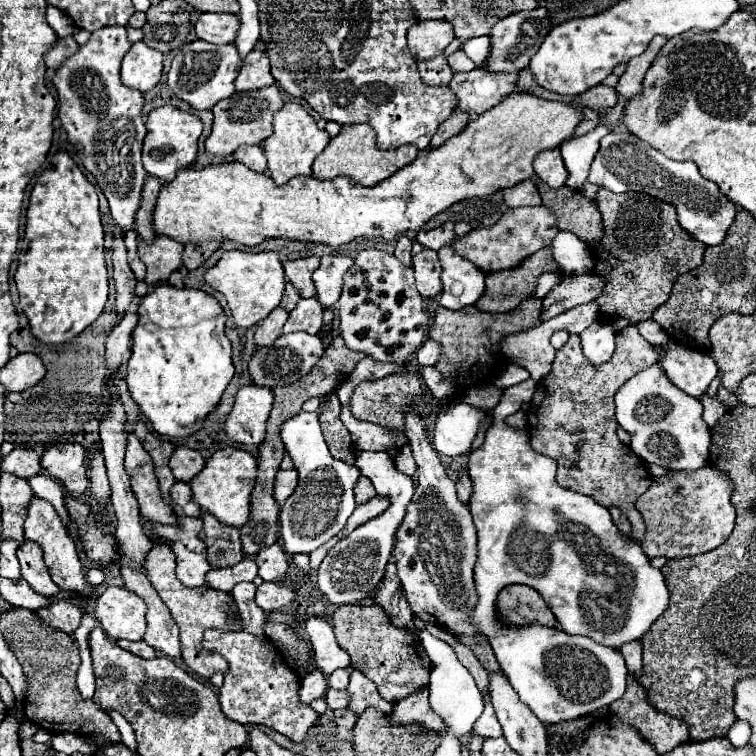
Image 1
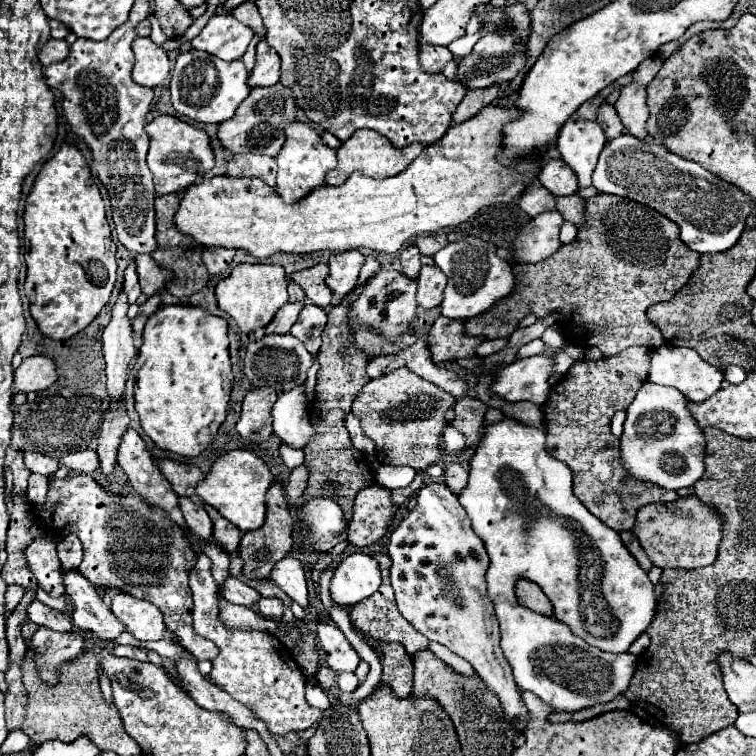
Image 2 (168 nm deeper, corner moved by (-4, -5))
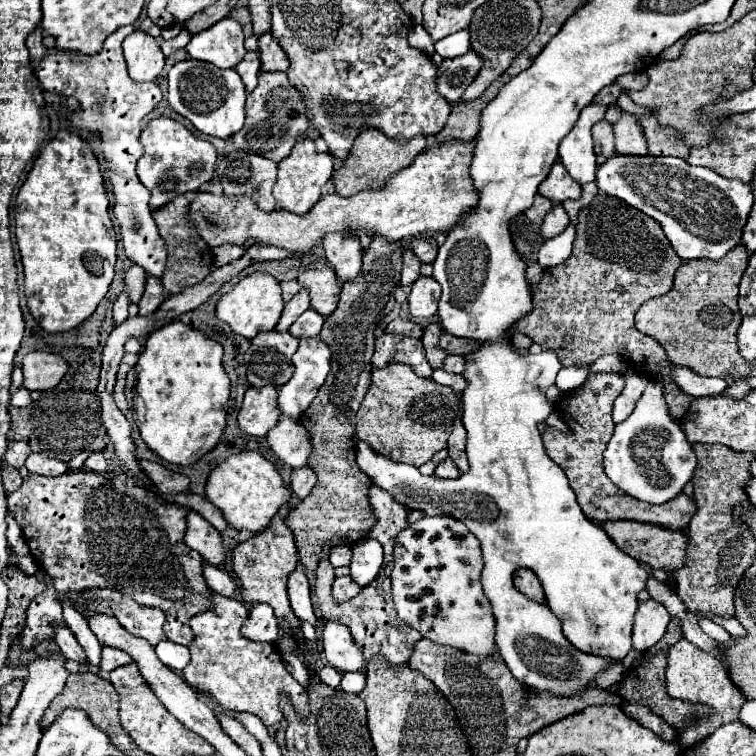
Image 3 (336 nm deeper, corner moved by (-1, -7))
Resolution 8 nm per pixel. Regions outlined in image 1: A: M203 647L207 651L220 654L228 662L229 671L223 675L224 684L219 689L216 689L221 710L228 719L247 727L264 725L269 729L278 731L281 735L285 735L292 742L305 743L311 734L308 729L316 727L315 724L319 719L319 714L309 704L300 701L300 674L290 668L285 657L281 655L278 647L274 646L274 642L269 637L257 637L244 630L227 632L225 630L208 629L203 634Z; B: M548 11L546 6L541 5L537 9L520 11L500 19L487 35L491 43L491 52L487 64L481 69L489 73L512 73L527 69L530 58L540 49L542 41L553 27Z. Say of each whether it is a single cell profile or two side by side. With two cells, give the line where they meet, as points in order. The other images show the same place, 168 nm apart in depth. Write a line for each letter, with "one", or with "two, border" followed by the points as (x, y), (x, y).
A: one
B: one

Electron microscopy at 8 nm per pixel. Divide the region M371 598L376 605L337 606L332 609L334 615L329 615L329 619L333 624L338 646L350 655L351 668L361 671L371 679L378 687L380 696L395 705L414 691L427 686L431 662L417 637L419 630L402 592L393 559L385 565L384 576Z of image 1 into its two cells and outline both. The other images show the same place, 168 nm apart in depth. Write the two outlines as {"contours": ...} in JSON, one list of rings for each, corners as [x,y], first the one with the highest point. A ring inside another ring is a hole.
{"contours":[[[[393,559],[385,565],[384,576],[371,598],[377,606],[381,607],[381,610],[384,610],[384,614],[388,616],[393,627],[419,632],[418,627],[414,624],[414,615],[402,592],[400,581],[398,581],[396,564]]],[[[351,604],[337,606],[332,610],[334,615],[329,615],[329,619],[338,646],[350,655],[351,668],[371,679],[385,701],[395,705],[414,691],[427,686],[431,662],[417,633],[393,627],[384,610],[377,605],[366,607]]]]}

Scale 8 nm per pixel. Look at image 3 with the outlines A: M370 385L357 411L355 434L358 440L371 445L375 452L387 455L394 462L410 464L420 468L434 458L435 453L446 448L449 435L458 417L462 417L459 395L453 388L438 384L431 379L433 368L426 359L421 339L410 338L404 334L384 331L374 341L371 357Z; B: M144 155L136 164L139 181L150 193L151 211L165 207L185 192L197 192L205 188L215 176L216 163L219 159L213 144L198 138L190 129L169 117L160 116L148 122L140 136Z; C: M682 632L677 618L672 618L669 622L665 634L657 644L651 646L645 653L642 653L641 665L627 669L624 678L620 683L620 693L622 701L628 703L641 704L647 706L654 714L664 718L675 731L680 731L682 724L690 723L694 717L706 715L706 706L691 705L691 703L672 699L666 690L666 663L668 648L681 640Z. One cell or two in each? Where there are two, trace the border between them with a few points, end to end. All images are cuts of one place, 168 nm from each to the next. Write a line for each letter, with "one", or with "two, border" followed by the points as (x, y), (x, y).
A: two, border (372, 367), (380, 367), (396, 362), (406, 363), (418, 374), (430, 378)
B: one
C: one

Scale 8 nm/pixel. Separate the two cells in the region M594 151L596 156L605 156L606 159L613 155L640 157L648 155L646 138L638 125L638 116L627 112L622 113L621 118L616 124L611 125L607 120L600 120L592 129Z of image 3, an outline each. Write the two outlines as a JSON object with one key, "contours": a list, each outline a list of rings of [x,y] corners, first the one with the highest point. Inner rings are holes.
{"contours":[[[[627,112],[613,125],[615,153],[620,156],[640,157],[648,155],[646,138],[638,125],[638,116]]],[[[600,120],[593,125],[592,137],[596,156],[605,156],[609,159],[616,154],[614,128],[607,120]]]]}

